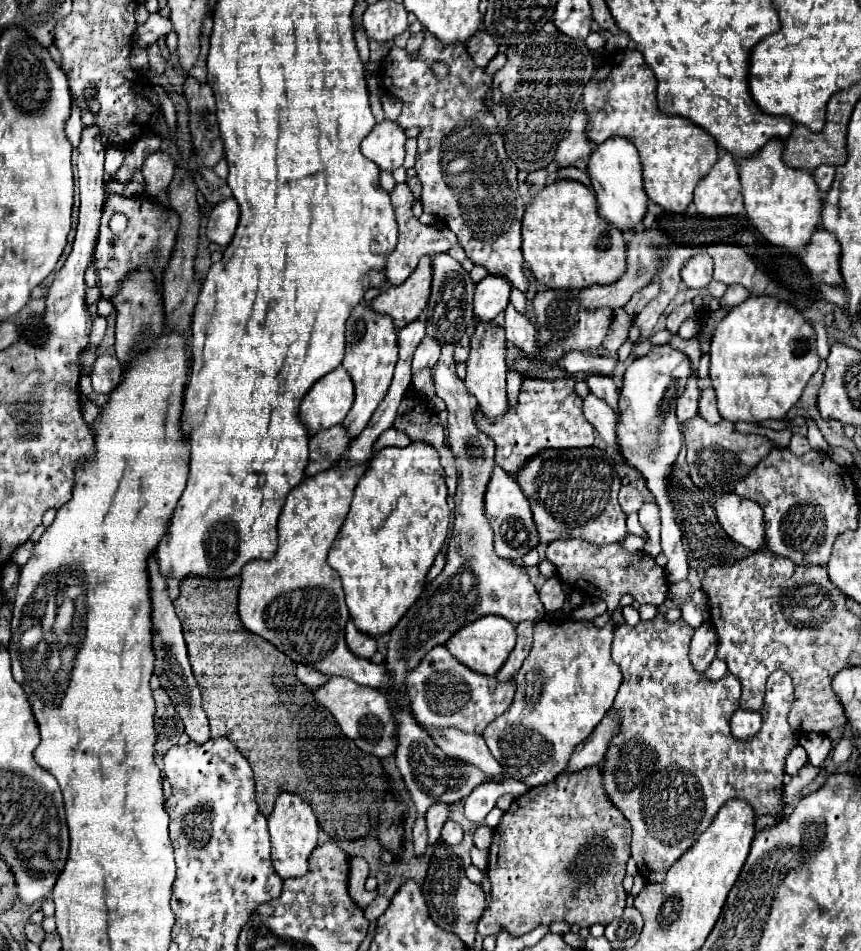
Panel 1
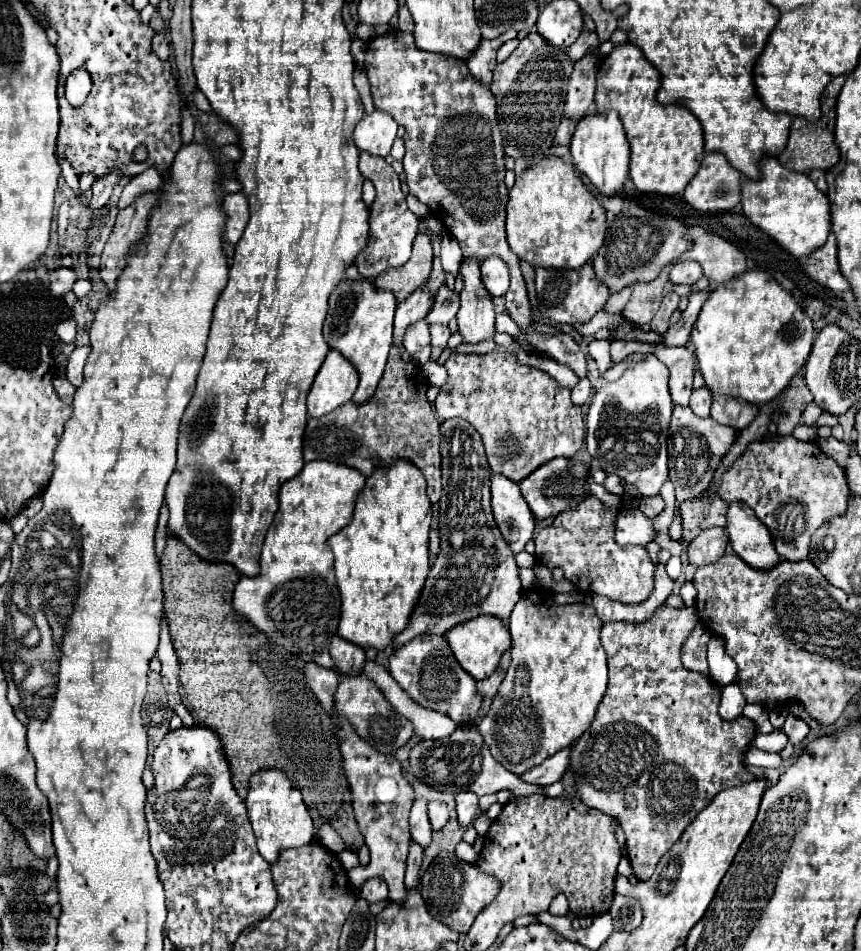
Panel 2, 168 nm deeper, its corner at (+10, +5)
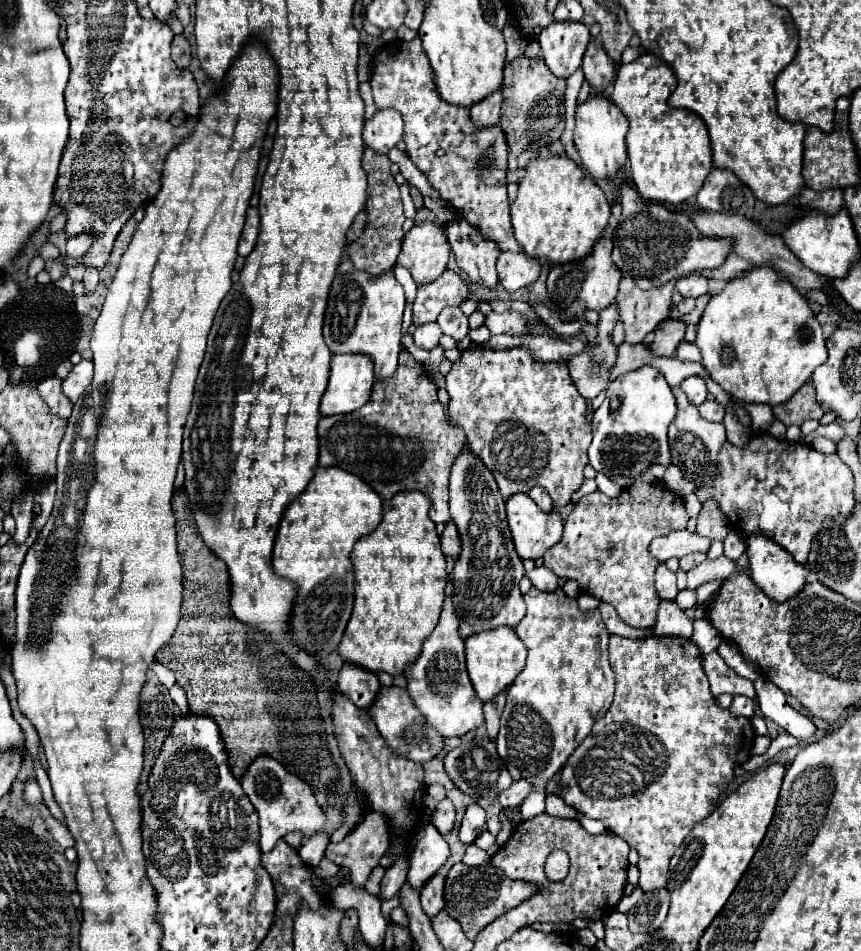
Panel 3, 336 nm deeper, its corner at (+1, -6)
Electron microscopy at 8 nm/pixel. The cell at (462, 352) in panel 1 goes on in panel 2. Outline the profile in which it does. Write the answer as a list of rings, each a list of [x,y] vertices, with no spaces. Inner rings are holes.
[[[431,325],[429,329],[431,329],[431,345],[445,349],[447,347],[447,341],[451,337],[449,327],[447,325]]]

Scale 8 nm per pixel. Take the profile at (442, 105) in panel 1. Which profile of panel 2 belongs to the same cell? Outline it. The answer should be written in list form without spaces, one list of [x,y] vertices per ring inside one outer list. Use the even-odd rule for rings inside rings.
[[[389,33],[389,35],[379,35],[369,41],[367,53],[365,53],[365,71],[371,83],[371,95],[375,101],[375,107],[383,113],[389,113],[397,123],[405,127],[405,157],[403,157],[403,167],[407,175],[407,185],[409,193],[417,197],[421,203],[425,203],[431,211],[433,217],[437,217],[447,231],[451,233],[453,239],[461,245],[463,257],[477,257],[483,261],[485,257],[497,255],[509,265],[509,275],[511,275],[511,285],[507,291],[507,313],[511,319],[525,331],[529,341],[541,349],[541,353],[549,355],[555,359],[559,365],[567,365],[573,369],[573,373],[583,379],[587,377],[587,359],[579,345],[573,341],[571,335],[557,335],[557,337],[547,337],[547,335],[537,335],[529,329],[531,323],[531,313],[529,313],[529,299],[527,299],[527,289],[525,281],[519,269],[519,257],[511,253],[507,245],[507,235],[505,235],[505,215],[507,215],[507,197],[509,191],[503,183],[505,177],[505,151],[501,143],[501,133],[495,117],[495,97],[485,87],[481,81],[477,81],[469,69],[467,63],[457,59],[457,57],[447,57],[443,53],[431,53],[431,51],[421,51],[415,45],[415,39],[411,33]]]

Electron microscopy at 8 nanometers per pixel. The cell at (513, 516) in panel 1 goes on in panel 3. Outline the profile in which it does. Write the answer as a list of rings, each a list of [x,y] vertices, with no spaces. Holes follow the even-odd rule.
[[[514,494],[506,502],[508,526],[520,558],[542,558],[562,538],[562,516],[542,512],[528,494]]]

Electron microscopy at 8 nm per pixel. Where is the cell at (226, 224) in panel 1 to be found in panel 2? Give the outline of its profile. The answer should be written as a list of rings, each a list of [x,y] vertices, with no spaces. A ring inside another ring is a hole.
[[[227,193],[223,199],[225,199],[221,201],[221,211],[225,215],[223,241],[237,243],[249,221],[249,205],[243,193]]]

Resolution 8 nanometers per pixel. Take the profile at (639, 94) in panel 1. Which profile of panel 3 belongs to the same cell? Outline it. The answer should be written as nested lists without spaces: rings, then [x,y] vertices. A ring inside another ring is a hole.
[[[644,52],[634,62],[622,64],[618,68],[610,98],[630,122],[630,128],[626,134],[626,146],[628,146],[632,182],[638,194],[644,200],[652,200],[652,202],[680,204],[702,188],[708,172],[712,170],[712,146],[710,146],[706,124],[700,120],[698,114],[694,114],[692,110],[678,110],[668,106],[668,96],[674,92],[674,88],[676,88],[674,70],[666,62],[662,62],[658,56]]]

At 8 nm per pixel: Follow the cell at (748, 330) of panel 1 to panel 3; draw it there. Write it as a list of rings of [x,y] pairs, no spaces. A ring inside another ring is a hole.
[[[754,266],[746,274],[730,280],[722,292],[710,296],[696,328],[696,346],[702,350],[704,368],[730,398],[748,404],[782,404],[786,402],[818,368],[826,362],[826,340],[808,300],[774,268]]]

